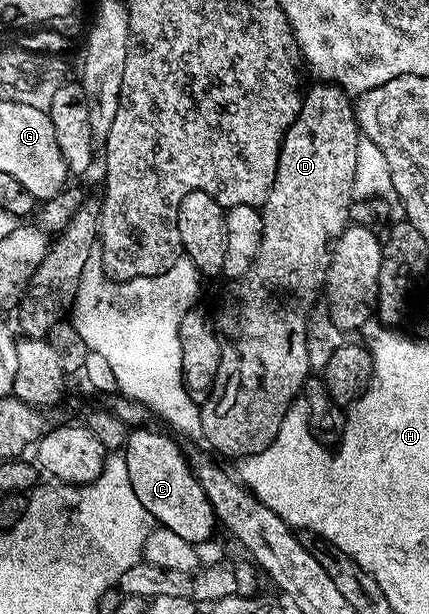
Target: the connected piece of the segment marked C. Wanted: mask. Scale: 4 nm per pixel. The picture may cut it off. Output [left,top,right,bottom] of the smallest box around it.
[121,426,217,546]

